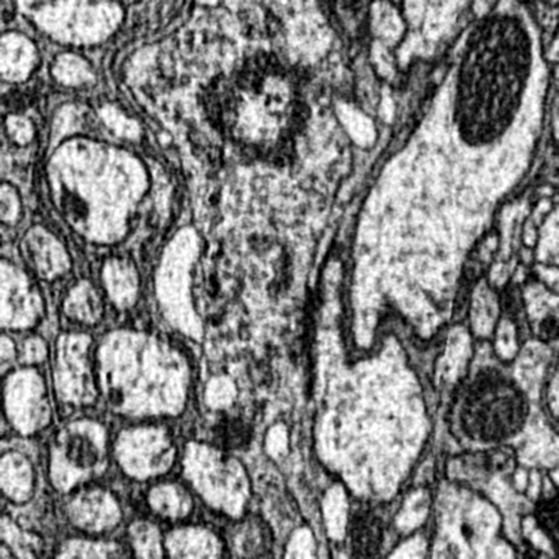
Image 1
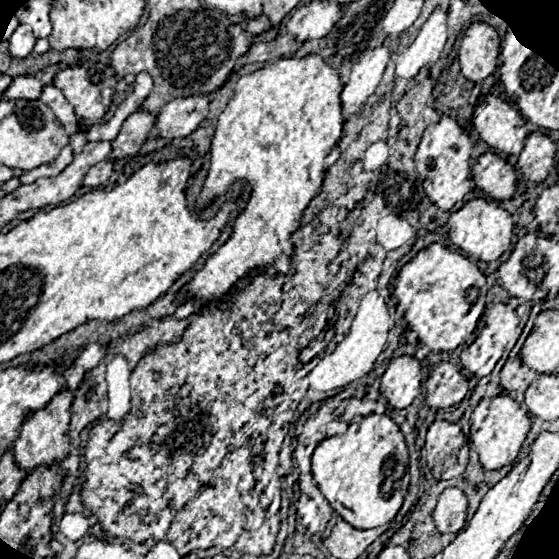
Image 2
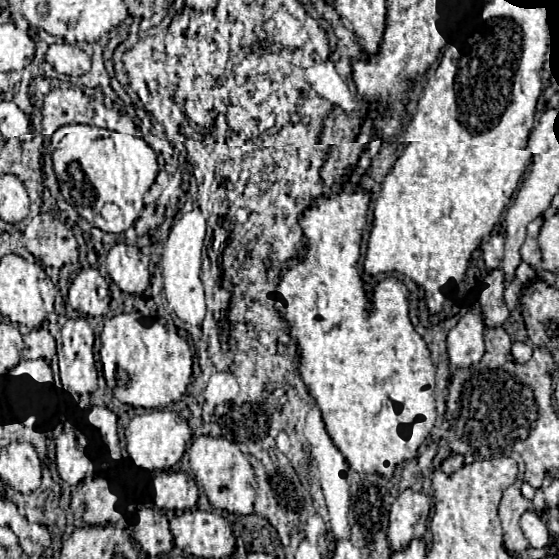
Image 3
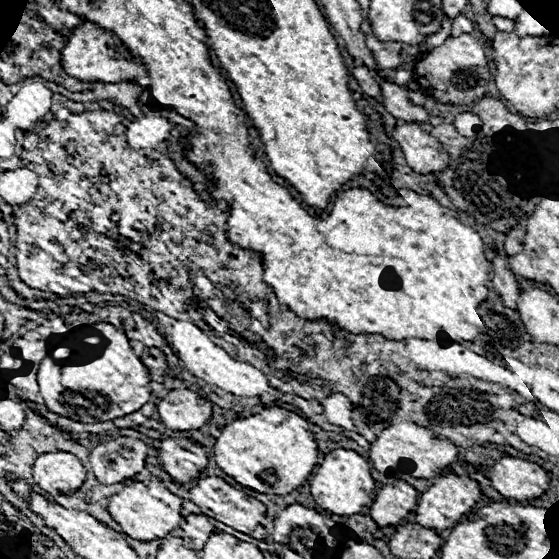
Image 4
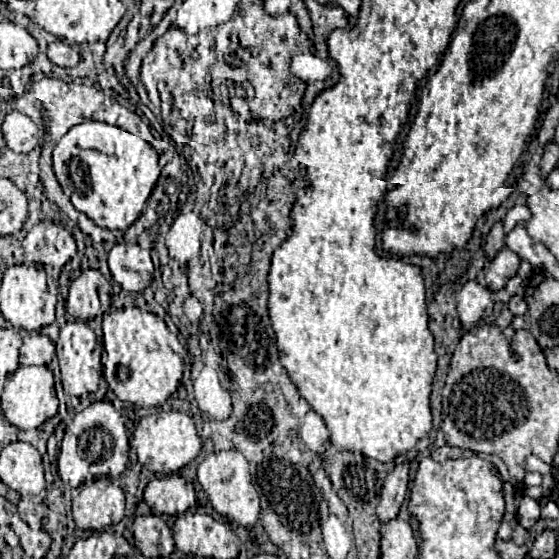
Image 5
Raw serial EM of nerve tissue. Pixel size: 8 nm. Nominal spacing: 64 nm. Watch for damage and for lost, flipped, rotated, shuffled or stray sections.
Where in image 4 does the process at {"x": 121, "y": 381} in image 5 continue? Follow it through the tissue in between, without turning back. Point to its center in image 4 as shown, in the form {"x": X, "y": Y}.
{"x": 276, "y": 451}

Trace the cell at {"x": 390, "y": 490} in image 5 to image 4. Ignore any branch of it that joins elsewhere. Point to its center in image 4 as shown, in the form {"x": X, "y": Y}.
{"x": 505, "y": 284}

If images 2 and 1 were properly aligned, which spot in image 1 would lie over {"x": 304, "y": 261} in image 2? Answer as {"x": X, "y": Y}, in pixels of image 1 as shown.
{"x": 271, "y": 320}

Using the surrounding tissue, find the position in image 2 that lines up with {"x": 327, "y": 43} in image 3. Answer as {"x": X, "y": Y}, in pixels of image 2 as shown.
{"x": 96, "y": 438}

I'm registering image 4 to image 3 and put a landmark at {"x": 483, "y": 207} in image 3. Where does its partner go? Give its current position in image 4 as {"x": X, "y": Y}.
{"x": 328, "y": 68}

